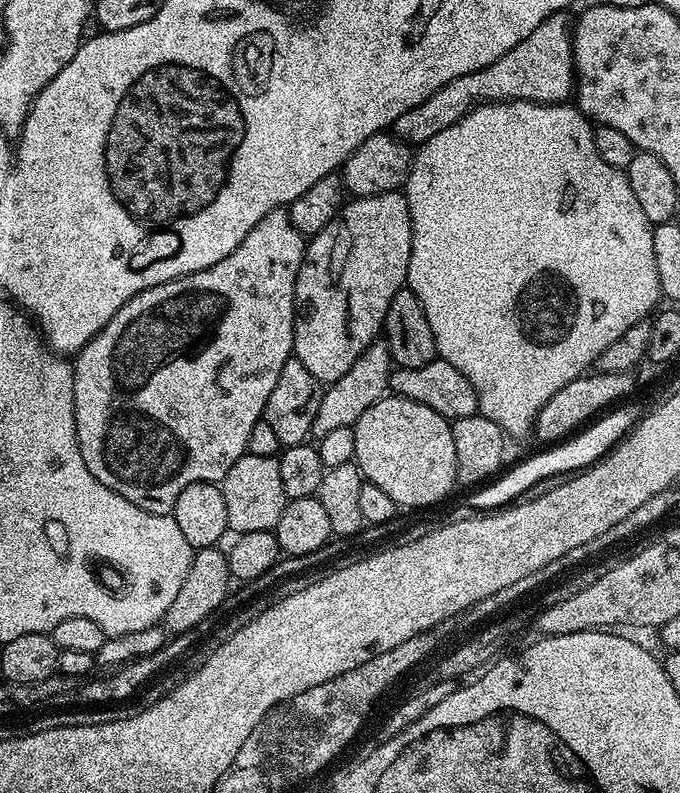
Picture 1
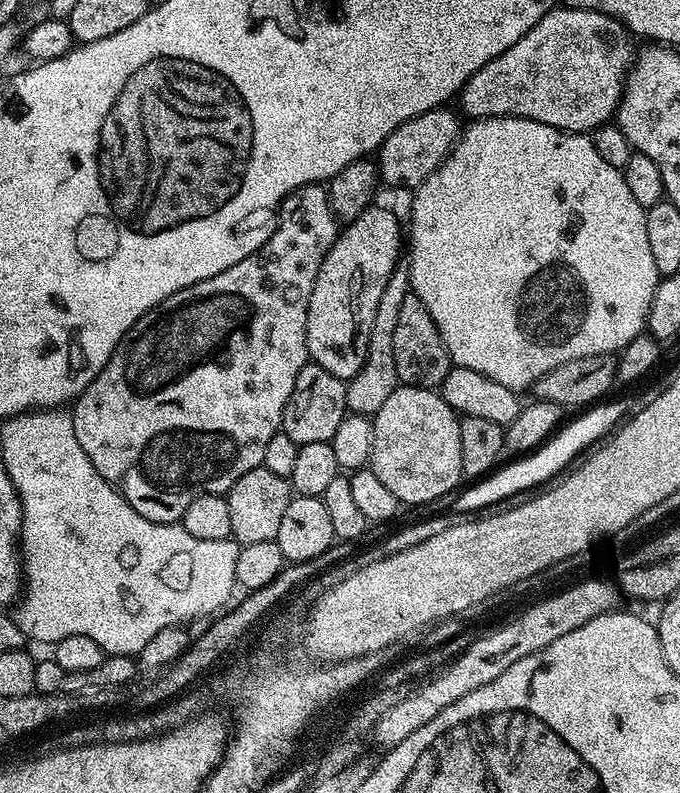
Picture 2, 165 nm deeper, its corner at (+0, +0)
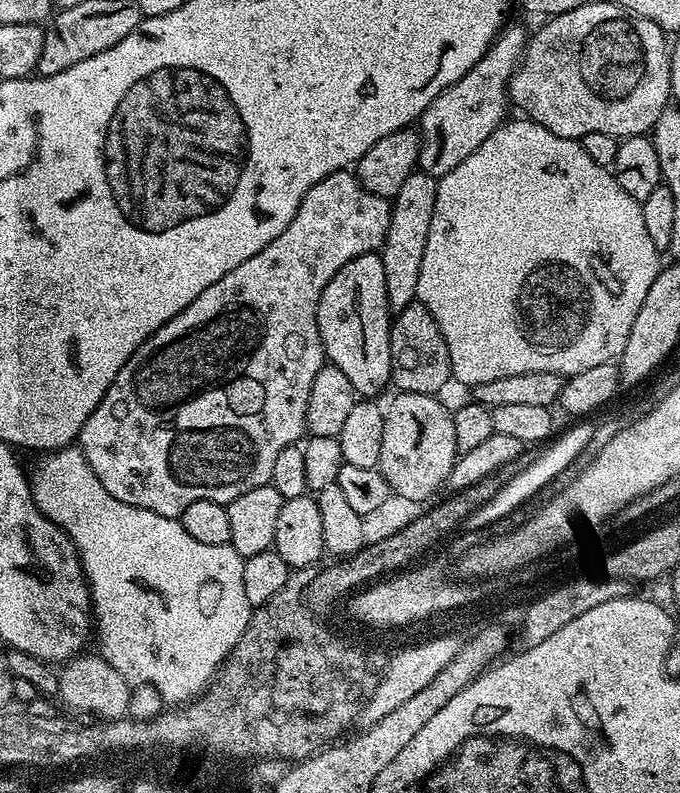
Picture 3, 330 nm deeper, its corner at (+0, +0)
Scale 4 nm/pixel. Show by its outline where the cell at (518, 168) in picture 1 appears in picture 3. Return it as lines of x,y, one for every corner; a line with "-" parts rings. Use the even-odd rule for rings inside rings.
527,118
519,119
509,119
499,124
490,138
486,138
486,142
482,142
482,146
478,146
470,158
466,158
466,162
458,162
454,170
439,177
434,218
430,221
430,238
426,238
426,254
422,254
422,270
418,273
416,300
426,306
426,310
430,310
434,322
438,322
438,330
442,330
442,338
446,338
452,380
465,386
494,382
494,378
510,378
510,374
530,374
538,370
556,372
567,378
582,370
590,370
593,366
613,363
622,354
626,338
630,338
634,318
638,318
642,301
646,299
662,267
661,253
650,239
646,222
642,219
641,201
630,198
630,194
618,186
611,171
598,166
598,162
594,162
594,158
582,150
579,140
558,138
558,134
550,134
546,126
535,124

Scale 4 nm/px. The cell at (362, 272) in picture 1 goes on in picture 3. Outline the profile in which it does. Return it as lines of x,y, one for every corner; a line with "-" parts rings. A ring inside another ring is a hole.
367,252
358,258
354,258
350,262
346,262
346,266
342,266
342,270
338,270
334,274
334,278
330,278
330,282
326,282
326,286
320,295
318,302
318,334
322,338
322,346
327,363
332,364
338,370
342,370
342,375
350,382
350,386
354,386
357,397
360,398
376,398
384,387
389,387
392,378
392,359
390,358
390,309
388,307
388,299
386,298
386,274
382,271
382,258
376,252

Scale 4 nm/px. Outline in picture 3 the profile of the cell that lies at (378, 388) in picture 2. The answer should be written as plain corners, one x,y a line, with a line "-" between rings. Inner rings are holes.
419,170
402,182
396,196
391,197
392,213
386,238
378,255
382,258
382,271
386,274
386,298
393,313
416,300
418,273
422,270
422,254
426,254
426,238
430,238
430,221
434,218
437,177

